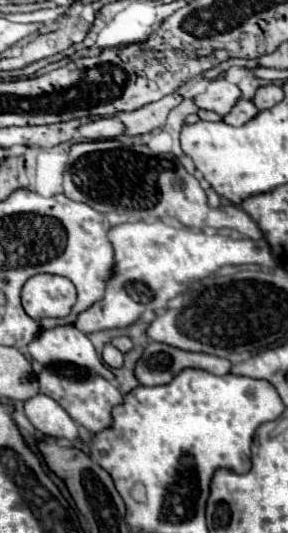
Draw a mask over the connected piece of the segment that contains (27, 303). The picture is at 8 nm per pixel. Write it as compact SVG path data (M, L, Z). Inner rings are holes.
M36 274L22 288L22 306L34 320L43 317L64 318L75 304L75 286L62 276Z

